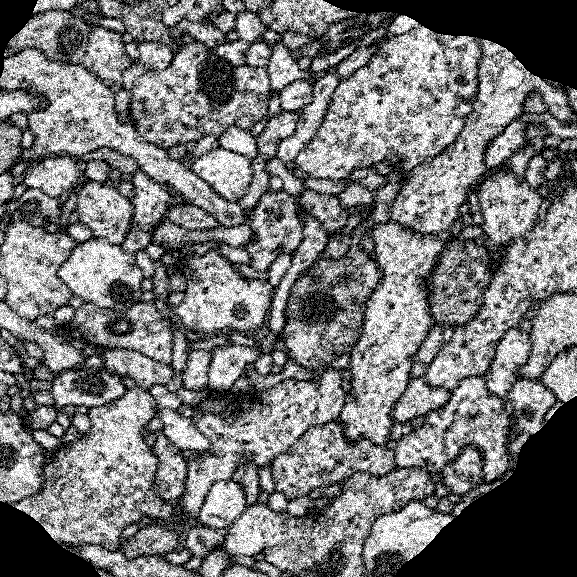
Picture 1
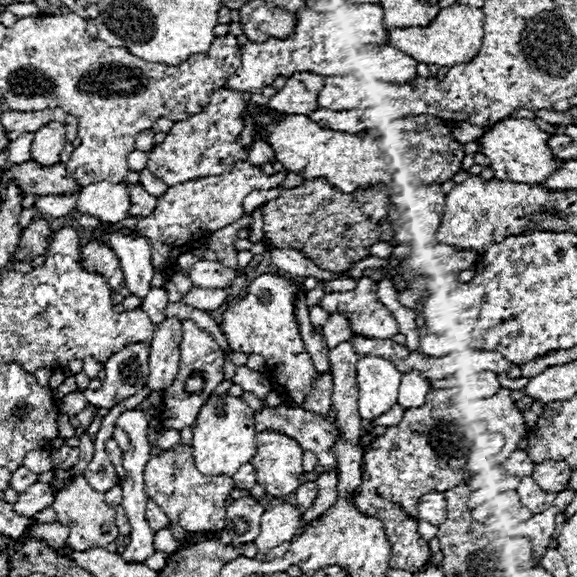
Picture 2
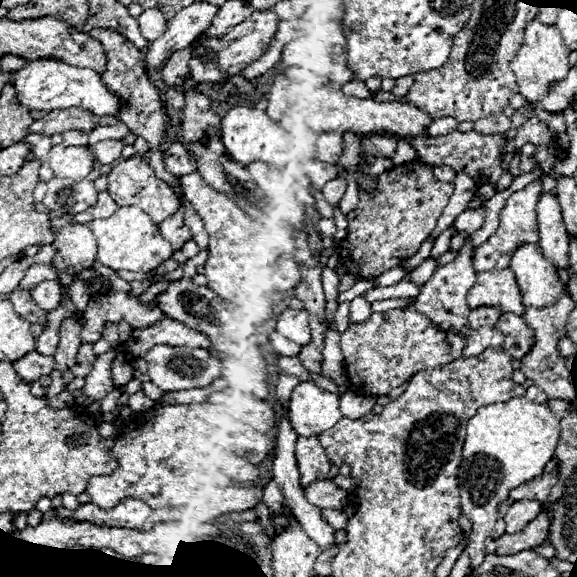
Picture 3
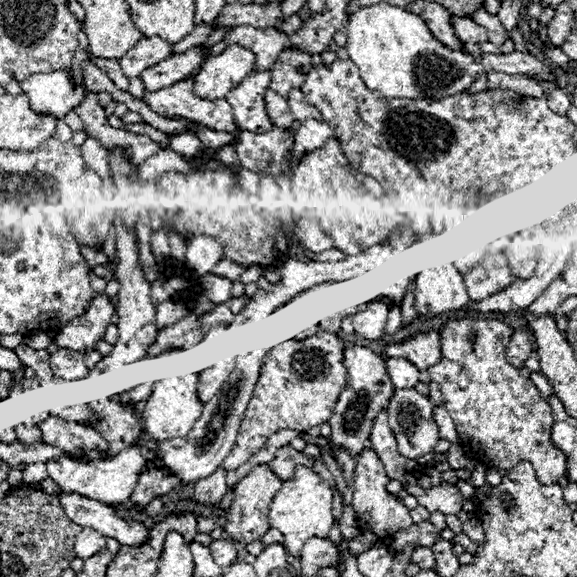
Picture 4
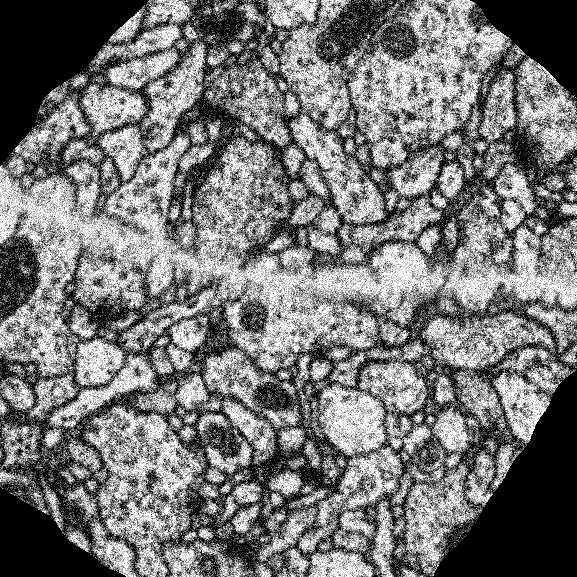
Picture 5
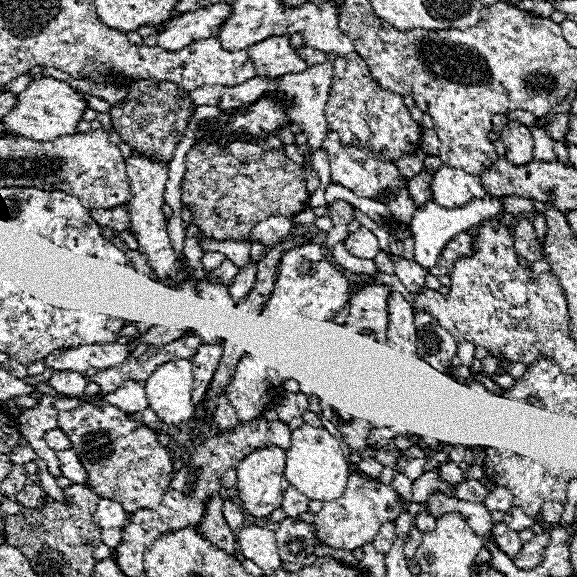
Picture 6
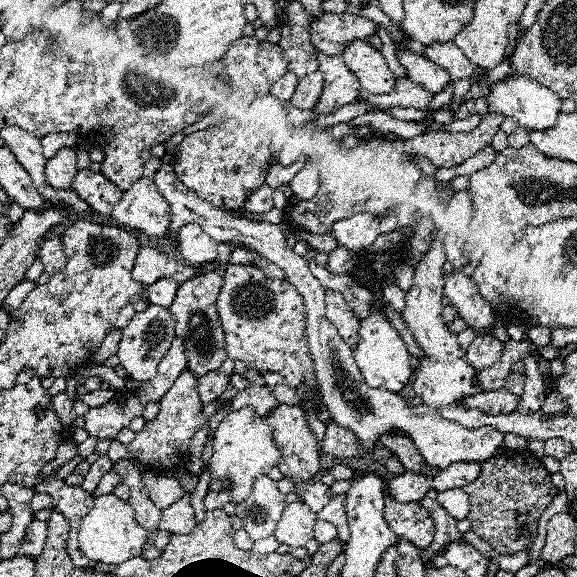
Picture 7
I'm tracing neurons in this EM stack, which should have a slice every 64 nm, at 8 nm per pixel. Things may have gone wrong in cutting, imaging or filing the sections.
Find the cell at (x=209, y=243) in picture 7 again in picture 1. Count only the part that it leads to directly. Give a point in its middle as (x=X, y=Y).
(x=227, y=363)

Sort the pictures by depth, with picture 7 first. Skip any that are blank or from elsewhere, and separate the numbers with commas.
7, 4, 3, 5, 6, 2, 1

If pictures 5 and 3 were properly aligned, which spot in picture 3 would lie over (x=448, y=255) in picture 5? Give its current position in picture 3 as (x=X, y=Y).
(x=236, y=86)

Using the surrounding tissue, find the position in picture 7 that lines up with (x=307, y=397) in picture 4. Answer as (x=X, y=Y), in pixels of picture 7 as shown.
(x=253, y=333)

